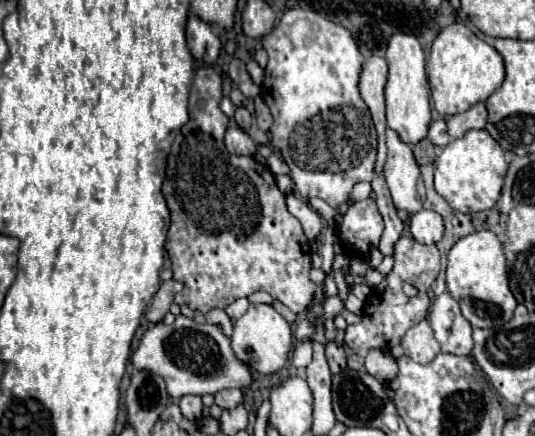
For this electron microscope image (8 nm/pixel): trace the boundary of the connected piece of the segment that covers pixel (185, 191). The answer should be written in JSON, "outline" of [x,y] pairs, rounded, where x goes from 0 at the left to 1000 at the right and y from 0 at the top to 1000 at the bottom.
{"outline":[[[372,154],[353,218],[353,282],[338,291],[323,346],[312,365],[312,406],[305,415],[305,447],[320,484],[320,521],[312,534],[312,580],[323,612],[323,640],[346,658],[331,695],[350,695],[357,709],[387,718],[402,704],[421,709],[447,681],[465,681],[477,667],[495,667],[521,686],[548,718],[566,718],[589,672],[589,649],[578,640],[581,567],[566,534],[559,502],[551,502],[533,470],[533,447],[521,438],[503,383],[480,374],[473,360],[428,356],[417,328],[428,291],[428,268],[409,250],[413,177],[398,154]]]}

